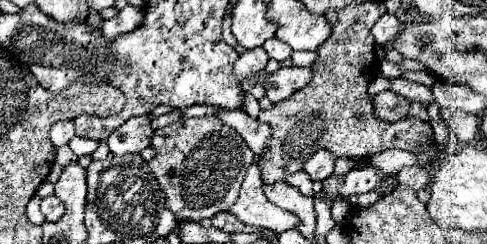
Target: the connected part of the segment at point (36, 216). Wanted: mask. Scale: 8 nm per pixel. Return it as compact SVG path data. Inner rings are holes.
M34 196L28 204L28 220L32 224L38 224L38 226L44 222L44 214L40 212L40 198L38 196Z

